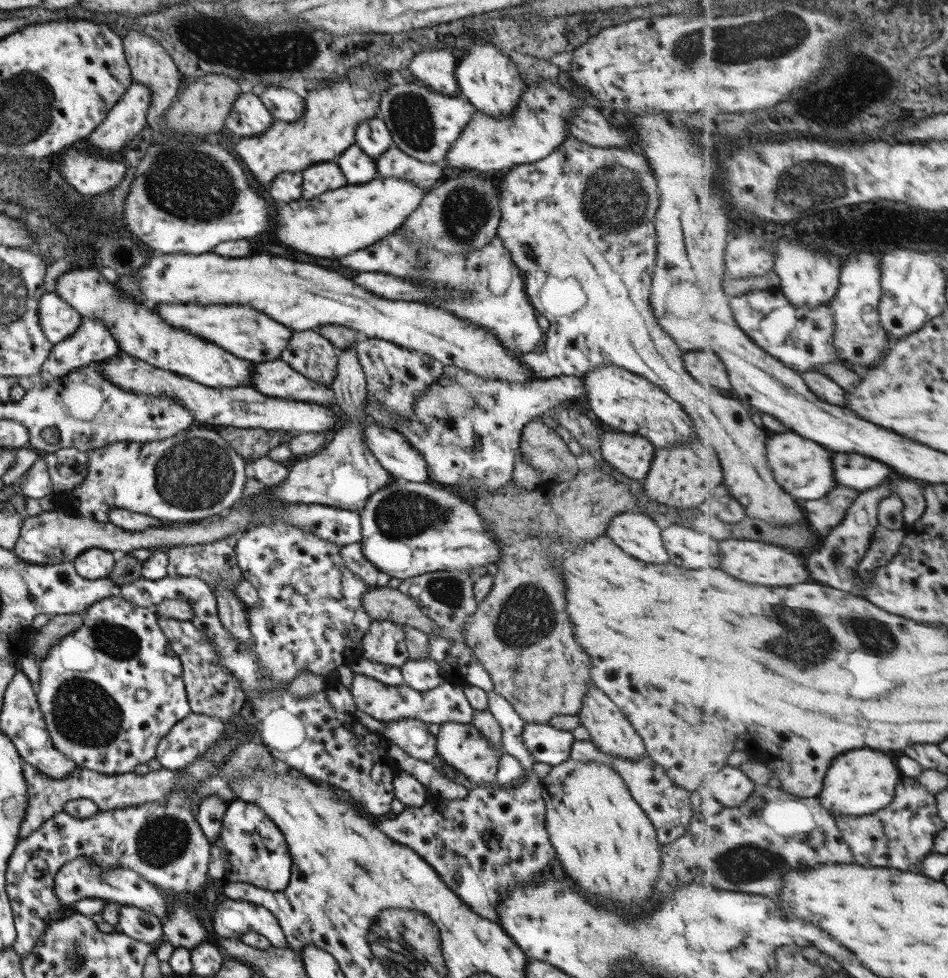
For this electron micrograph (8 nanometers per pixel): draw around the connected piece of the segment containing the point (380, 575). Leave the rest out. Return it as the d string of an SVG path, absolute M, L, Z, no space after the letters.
M360 543L341 546L339 557L342 558L344 566L369 587L385 587L391 578L391 576L375 568L373 564L363 557Z

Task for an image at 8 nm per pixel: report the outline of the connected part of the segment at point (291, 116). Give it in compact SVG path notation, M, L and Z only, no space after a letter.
M265 86L258 95L261 104L271 113L274 120L295 122L304 111L304 98L289 88Z

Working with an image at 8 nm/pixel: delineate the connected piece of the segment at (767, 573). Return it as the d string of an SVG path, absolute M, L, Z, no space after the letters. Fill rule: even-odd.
M723 538L723 564L721 570L731 572L731 576L739 576L751 584L767 584L767 586L793 586L807 582L811 576L809 569L801 564L801 560L777 546L769 546L765 542L753 540L725 540Z

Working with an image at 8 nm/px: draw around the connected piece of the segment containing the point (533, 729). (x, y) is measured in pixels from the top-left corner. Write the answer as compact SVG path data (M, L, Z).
M527 722L520 735L531 760L552 767L569 759L570 746L574 741L569 731L553 728L548 723Z

